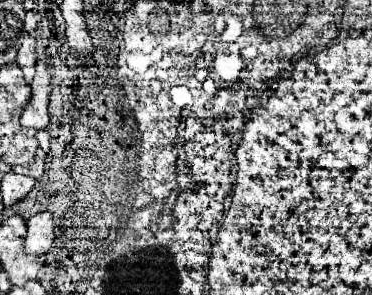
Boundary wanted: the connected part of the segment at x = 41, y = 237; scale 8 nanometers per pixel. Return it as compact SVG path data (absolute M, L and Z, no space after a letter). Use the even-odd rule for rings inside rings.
M37 213L27 221L25 235L25 253L27 255L45 255L55 241L55 223L51 213Z

